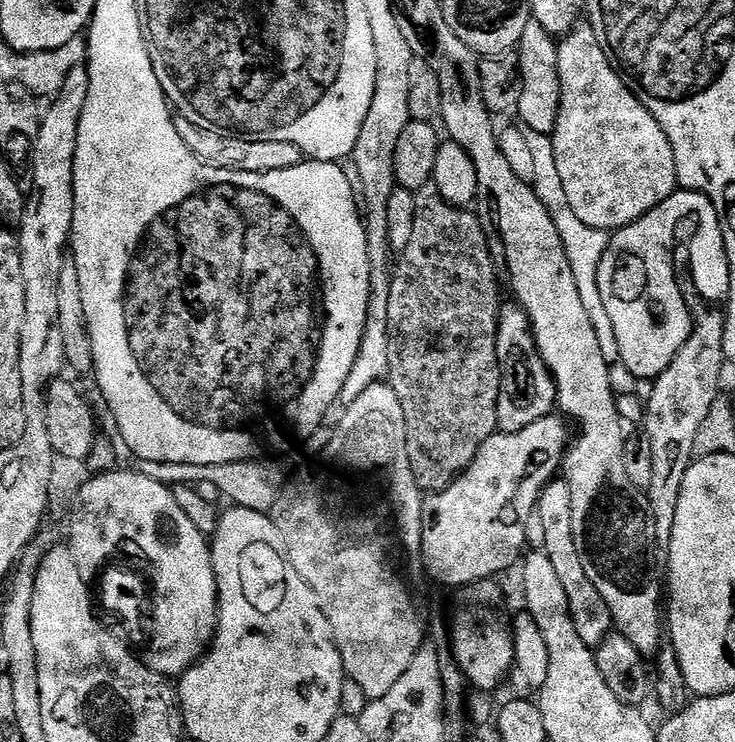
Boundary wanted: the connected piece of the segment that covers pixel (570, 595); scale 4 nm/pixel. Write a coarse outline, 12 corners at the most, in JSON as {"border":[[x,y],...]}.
{"border":[[553,479],[536,506],[574,630],[596,650],[613,631],[610,606],[574,546],[570,486]]}

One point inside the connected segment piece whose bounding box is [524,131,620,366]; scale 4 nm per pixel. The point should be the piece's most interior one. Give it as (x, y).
(584, 246)

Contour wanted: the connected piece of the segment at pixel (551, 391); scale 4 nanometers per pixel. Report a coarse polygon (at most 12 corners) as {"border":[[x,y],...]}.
{"border":[[500,310],[497,429],[526,430],[557,407],[532,324]]}

